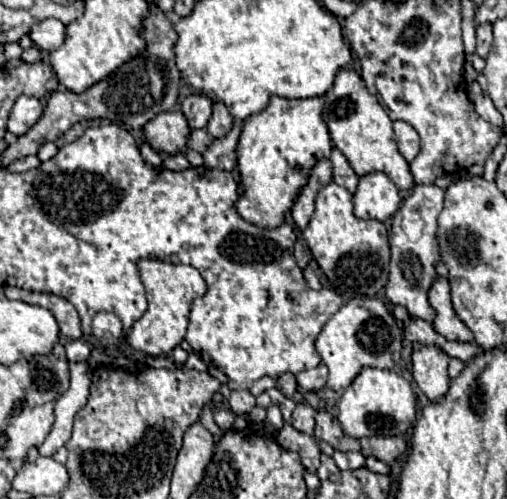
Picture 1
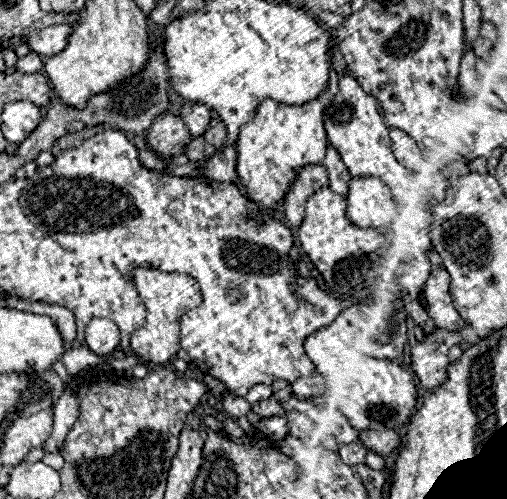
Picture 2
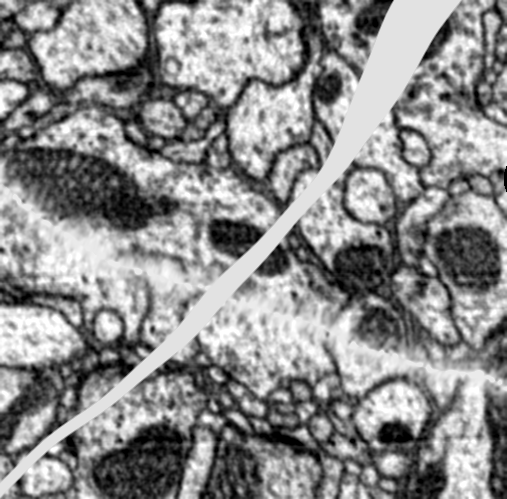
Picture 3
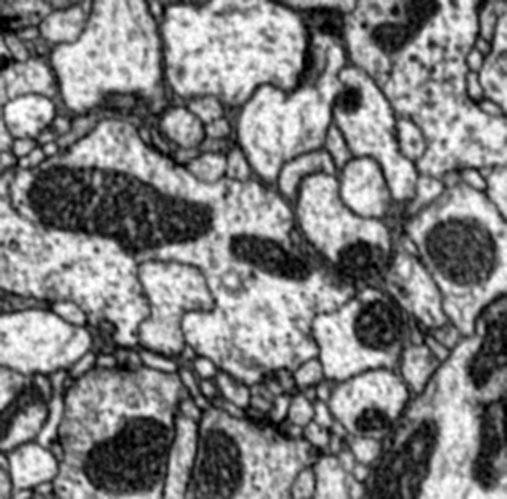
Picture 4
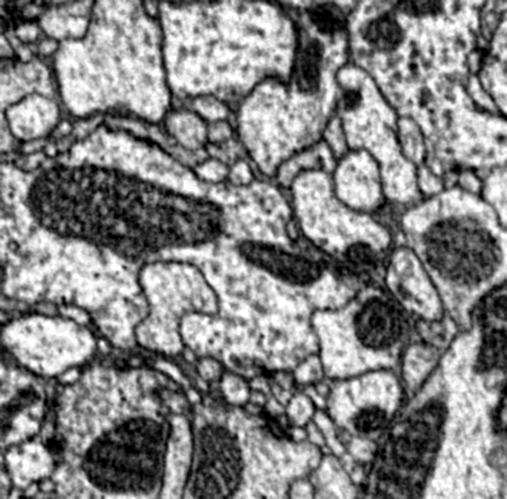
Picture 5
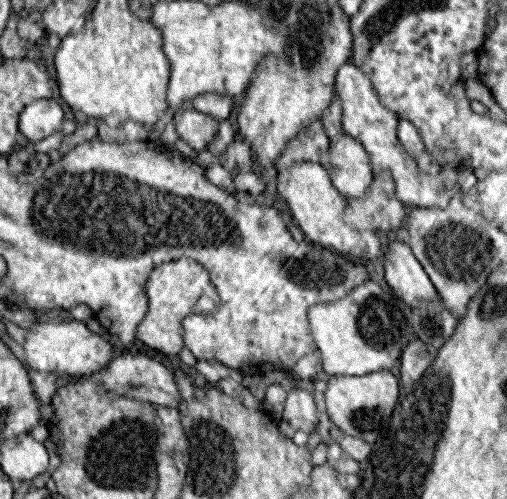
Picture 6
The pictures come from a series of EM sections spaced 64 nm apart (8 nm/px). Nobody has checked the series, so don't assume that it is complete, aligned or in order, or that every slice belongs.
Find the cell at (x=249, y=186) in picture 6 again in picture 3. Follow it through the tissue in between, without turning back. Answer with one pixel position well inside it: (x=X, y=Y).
(x=218, y=157)

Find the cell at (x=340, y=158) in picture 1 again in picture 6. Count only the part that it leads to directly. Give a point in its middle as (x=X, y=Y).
(x=331, y=119)

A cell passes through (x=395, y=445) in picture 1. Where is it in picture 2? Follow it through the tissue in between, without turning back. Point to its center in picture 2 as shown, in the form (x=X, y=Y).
(x=387, y=441)

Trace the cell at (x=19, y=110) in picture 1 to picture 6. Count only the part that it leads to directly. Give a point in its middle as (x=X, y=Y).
(x=39, y=120)

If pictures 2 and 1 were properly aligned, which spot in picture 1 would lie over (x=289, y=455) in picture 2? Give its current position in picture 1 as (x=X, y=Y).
(x=292, y=447)

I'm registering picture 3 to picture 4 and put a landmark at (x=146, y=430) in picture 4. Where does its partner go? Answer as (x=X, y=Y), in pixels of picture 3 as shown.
(x=158, y=437)

